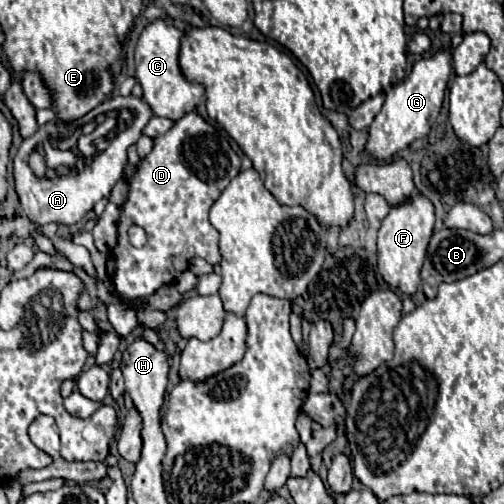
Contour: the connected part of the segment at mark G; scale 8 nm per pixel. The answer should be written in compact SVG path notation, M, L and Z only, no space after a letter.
M449 47L439 49L431 59L417 61L409 77L399 85L399 89L391 89L387 93L381 113L373 119L369 127L367 151L377 159L389 159L397 151L411 145L415 139L423 139L431 131L431 125L435 123L441 111L451 73L453 73L453 55Z

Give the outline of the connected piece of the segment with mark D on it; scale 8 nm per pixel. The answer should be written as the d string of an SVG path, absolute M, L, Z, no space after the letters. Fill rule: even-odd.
M189 111L179 121L175 121L175 125L165 135L155 139L153 151L145 159L141 159L137 173L129 181L129 195L121 207L121 219L119 219L119 243L111 249L117 263L113 285L121 297L135 299L135 297L153 295L161 285L173 283L187 269L193 257L203 257L211 265L221 261L221 253L217 245L219 235L215 227L209 223L207 213L215 203L215 199L221 195L221 191L239 173L239 169L241 169L241 159L231 149L227 135L215 129L211 123L207 123L197 111ZM129 225L139 225L145 229L147 243L141 249L129 243L129 233L127 233Z

